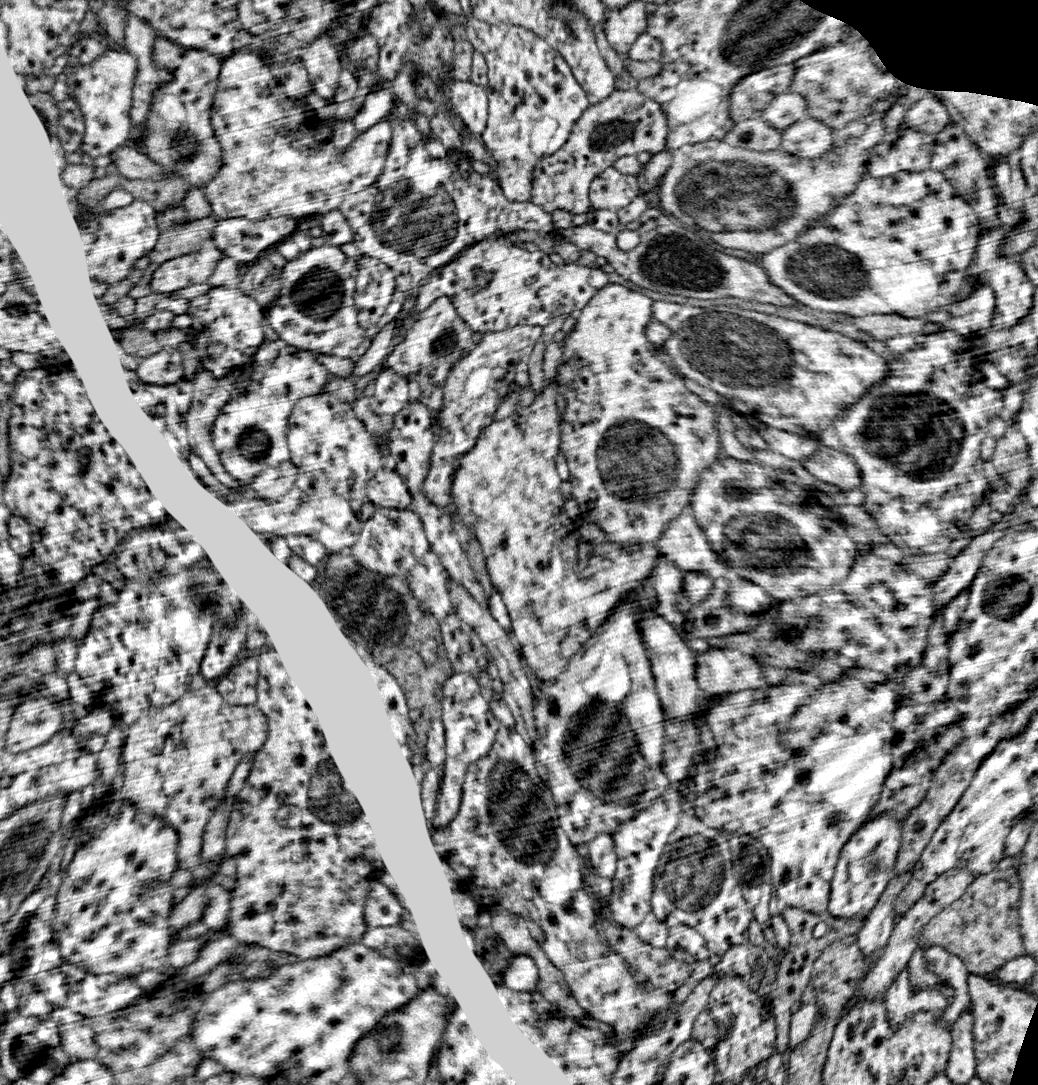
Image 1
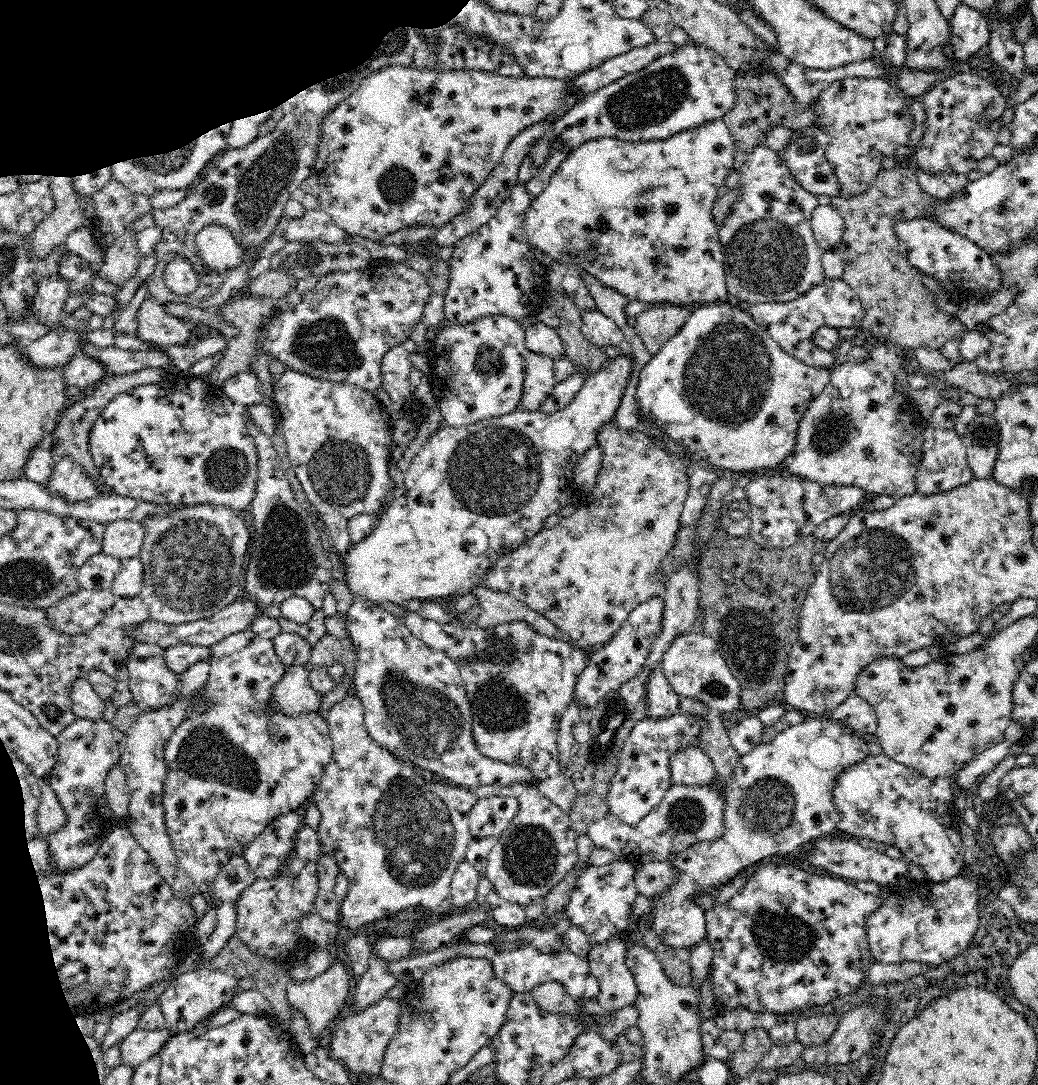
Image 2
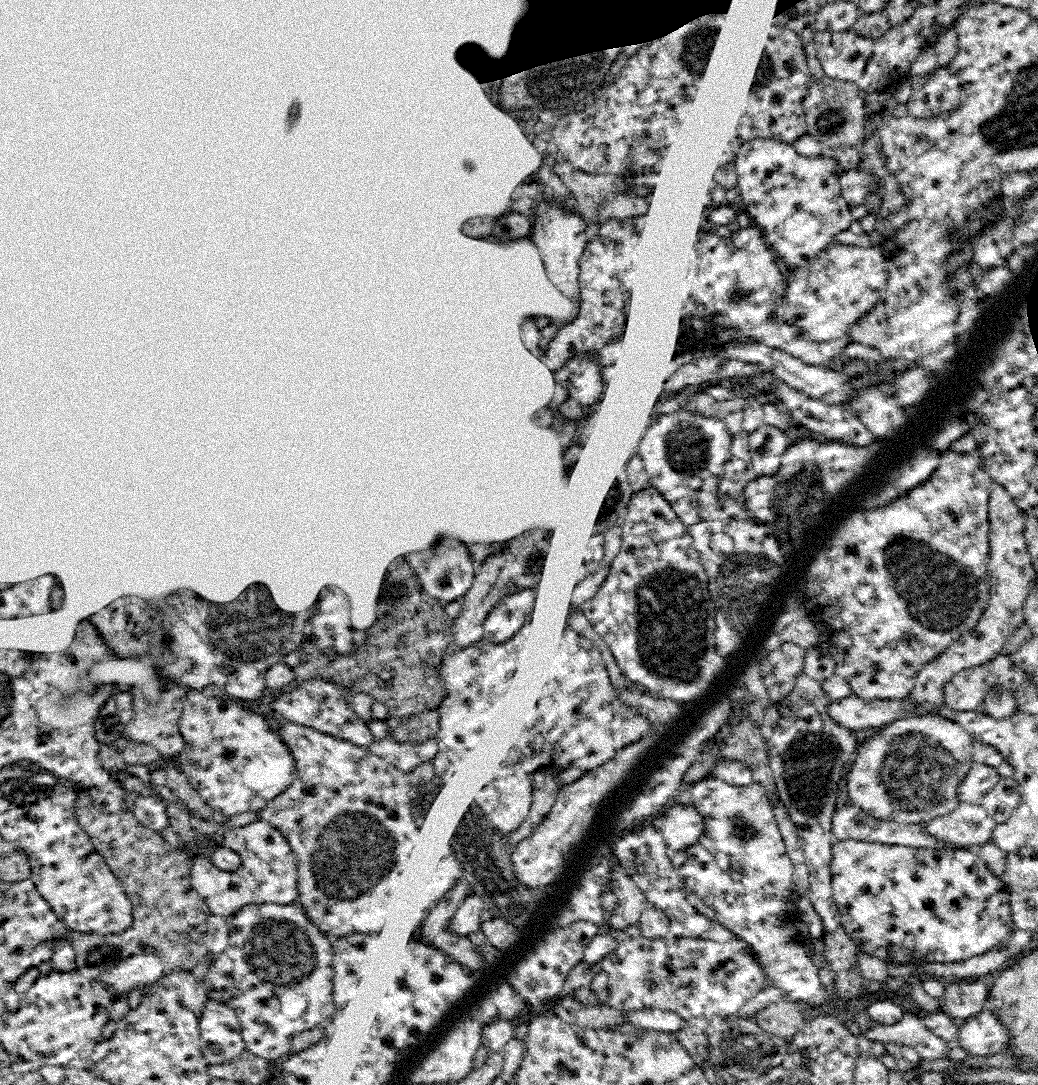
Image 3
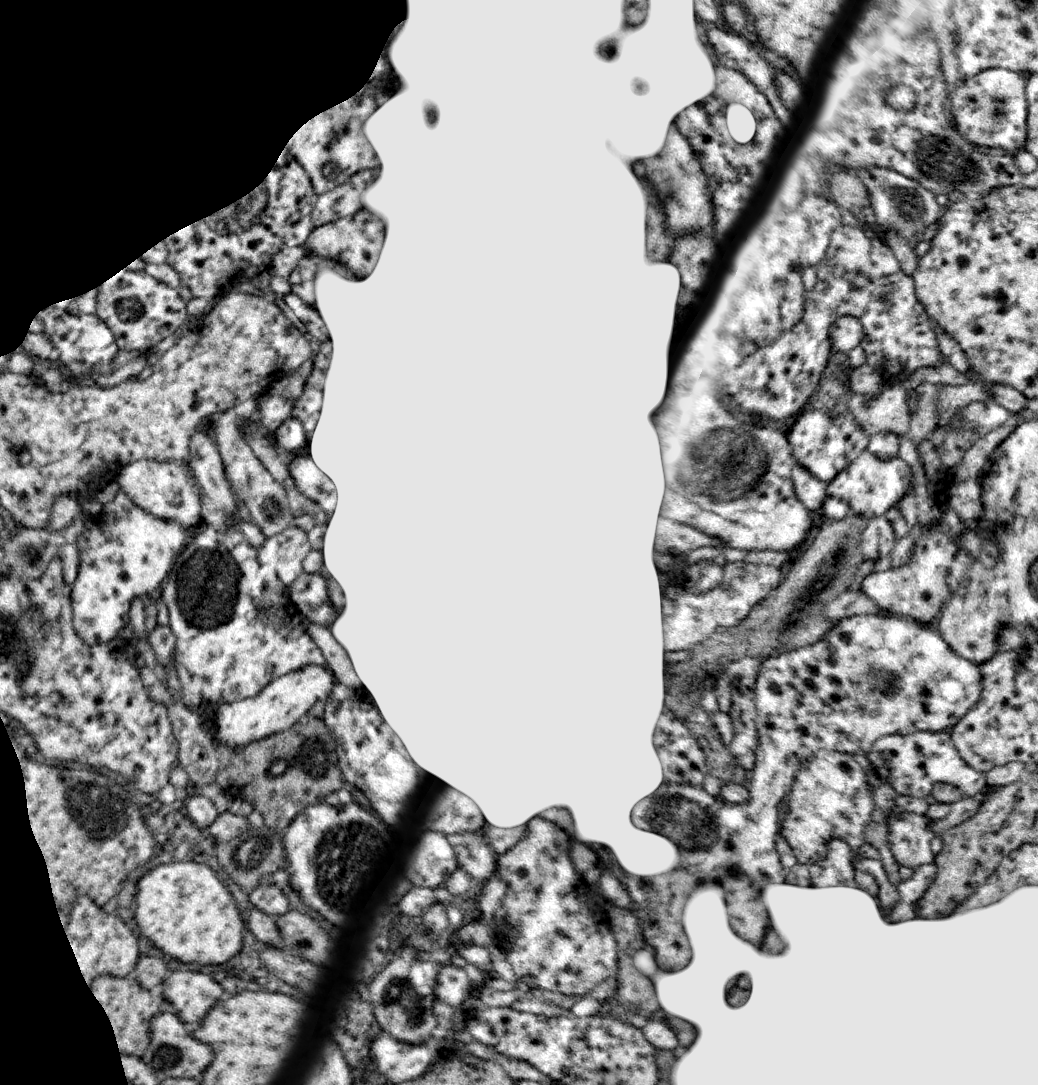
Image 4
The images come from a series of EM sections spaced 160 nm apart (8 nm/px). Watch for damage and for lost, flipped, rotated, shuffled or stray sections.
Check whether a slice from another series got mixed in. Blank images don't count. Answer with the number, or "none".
none

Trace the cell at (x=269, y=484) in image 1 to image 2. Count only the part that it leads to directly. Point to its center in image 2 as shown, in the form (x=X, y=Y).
(x=691, y=766)

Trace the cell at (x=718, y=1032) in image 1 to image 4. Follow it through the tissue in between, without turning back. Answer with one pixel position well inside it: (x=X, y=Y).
(x=1024, y=811)

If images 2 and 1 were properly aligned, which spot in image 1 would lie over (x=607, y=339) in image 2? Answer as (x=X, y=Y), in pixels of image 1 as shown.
(x=696, y=660)

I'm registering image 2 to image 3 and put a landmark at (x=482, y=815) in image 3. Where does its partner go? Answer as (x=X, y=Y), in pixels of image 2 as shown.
(x=644, y=451)

